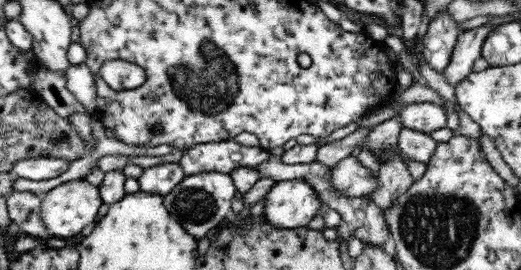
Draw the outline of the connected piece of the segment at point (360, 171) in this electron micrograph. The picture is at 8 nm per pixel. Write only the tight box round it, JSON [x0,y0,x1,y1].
[331,155,379,197]

